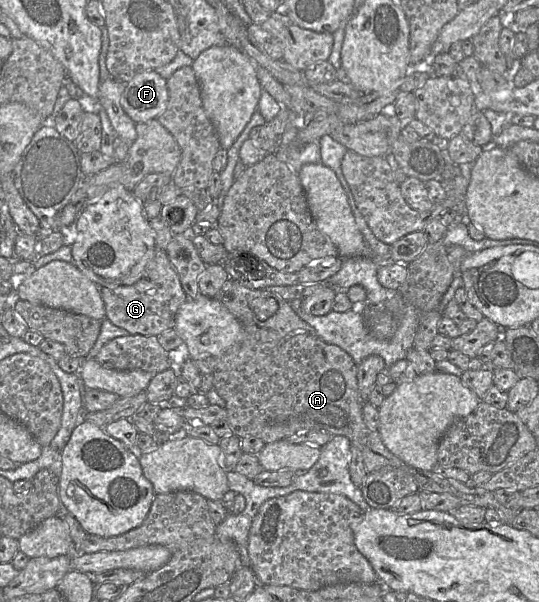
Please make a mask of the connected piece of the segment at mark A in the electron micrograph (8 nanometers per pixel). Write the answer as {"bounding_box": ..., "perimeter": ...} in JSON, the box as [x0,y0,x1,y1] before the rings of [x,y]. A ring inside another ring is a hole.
{"bounding_box":[213,279,519,524],"perimeter":[[[228,279],[226,283],[218,291],[218,293],[215,295],[214,298],[218,300],[219,302],[221,302],[235,316],[235,318],[240,322],[243,329],[242,339],[239,342],[237,342],[234,346],[232,346],[230,349],[228,349],[226,352],[224,352],[222,355],[216,358],[216,366],[213,372],[214,389],[218,392],[220,397],[224,399],[226,402],[226,410],[227,410],[226,420],[228,420],[231,426],[232,432],[235,436],[239,438],[245,438],[246,436],[254,436],[263,440],[265,444],[270,444],[279,440],[284,440],[285,438],[301,430],[319,430],[319,431],[327,432],[333,436],[342,435],[342,436],[347,437],[351,441],[351,444],[355,445],[361,451],[364,465],[368,474],[373,473],[386,466],[401,469],[404,472],[410,474],[414,478],[414,480],[416,481],[418,485],[419,491],[435,492],[438,494],[450,494],[456,497],[460,501],[461,505],[493,509],[499,513],[504,524],[512,523],[512,521],[514,520],[519,510],[505,508],[505,506],[503,506],[495,498],[493,492],[484,490],[483,488],[479,488],[479,487],[467,486],[466,484],[461,483],[454,479],[442,478],[434,474],[432,471],[423,471],[423,470],[418,470],[416,468],[410,467],[406,463],[404,463],[401,459],[399,459],[397,456],[395,456],[393,453],[391,453],[387,449],[387,447],[384,445],[379,431],[370,430],[364,422],[364,419],[363,419],[364,402],[360,398],[359,390],[358,390],[358,382],[357,382],[358,366],[355,364],[352,357],[346,351],[341,349],[339,346],[336,346],[333,344],[327,344],[326,342],[324,342],[318,336],[316,330],[312,326],[307,324],[305,321],[303,321],[295,312],[295,310],[292,308],[290,303],[284,300],[280,295],[269,292],[267,290],[263,290],[263,289],[250,290],[249,288],[245,287],[238,281]],[[269,297],[274,298],[278,302],[279,308],[277,312],[274,315],[272,315],[270,318],[268,318],[267,320],[261,321],[256,317],[256,315],[250,308],[250,302],[256,298],[269,298]]]}

